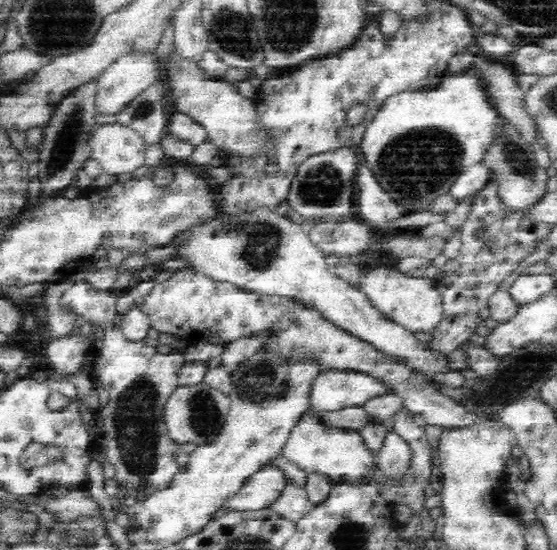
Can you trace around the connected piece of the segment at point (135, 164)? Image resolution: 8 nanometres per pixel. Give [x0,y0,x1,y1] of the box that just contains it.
[91,119,149,174]

